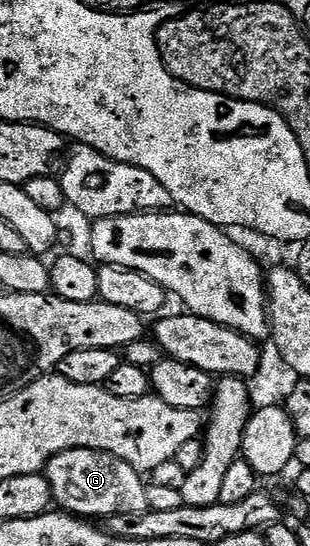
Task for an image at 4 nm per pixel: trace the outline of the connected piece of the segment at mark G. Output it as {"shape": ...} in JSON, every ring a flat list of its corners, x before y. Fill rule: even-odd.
{"shape":[[68,448,49,460,43,473,51,486,56,507,78,518,104,518,111,514,139,514,149,511,147,484,123,458,90,448]]}

